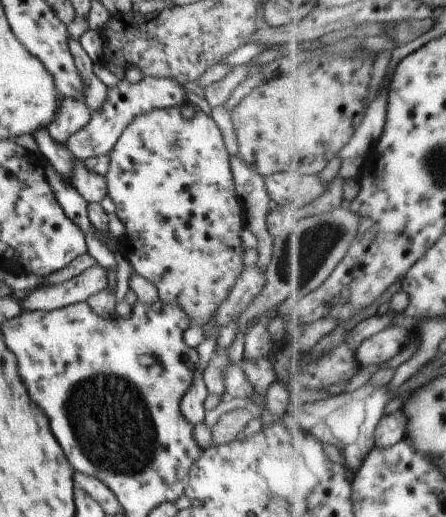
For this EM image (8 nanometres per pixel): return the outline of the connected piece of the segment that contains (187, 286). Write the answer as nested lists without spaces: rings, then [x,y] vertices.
[[[181,107],[155,109],[137,115],[115,142],[106,173],[106,188],[125,226],[120,250],[134,271],[155,285],[161,303],[181,307],[193,325],[206,325],[229,296],[245,268],[246,249],[241,241],[246,223],[235,195],[229,152],[212,117],[199,110],[193,119],[181,117]]]

